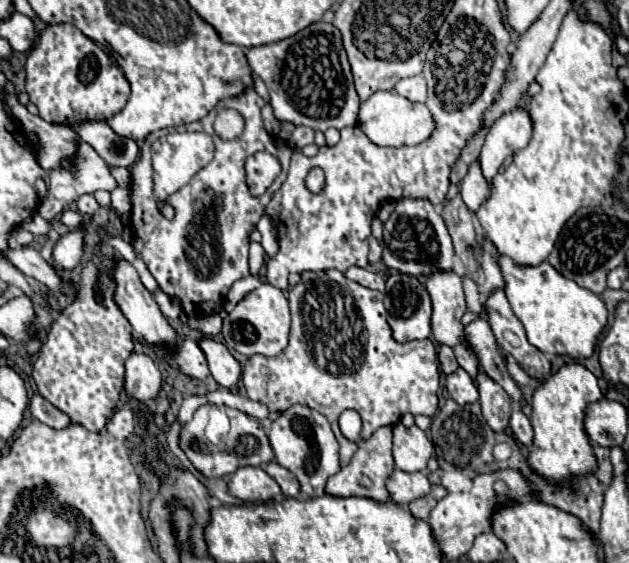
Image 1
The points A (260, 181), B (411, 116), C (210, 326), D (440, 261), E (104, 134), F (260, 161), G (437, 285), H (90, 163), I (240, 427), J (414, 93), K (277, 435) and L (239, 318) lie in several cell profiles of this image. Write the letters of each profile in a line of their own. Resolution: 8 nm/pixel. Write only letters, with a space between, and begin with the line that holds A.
A F
B
C
D
E
G
H
I
J
K
L

